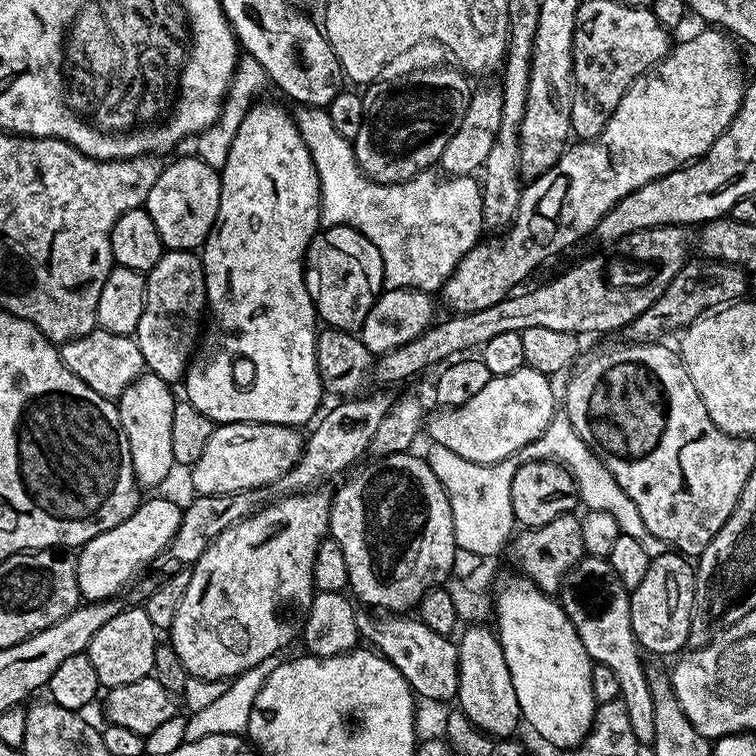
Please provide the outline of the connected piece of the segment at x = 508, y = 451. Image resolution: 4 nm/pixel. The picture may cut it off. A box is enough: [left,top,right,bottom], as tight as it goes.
[426,367,558,464]

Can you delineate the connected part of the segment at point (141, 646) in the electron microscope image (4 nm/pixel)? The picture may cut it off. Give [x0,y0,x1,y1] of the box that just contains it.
[86,606,158,689]

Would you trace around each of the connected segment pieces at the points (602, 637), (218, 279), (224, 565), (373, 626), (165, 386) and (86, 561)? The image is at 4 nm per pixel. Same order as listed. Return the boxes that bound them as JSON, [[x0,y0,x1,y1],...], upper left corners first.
[[558,555,654,746],[183,104,326,428],[170,490,332,682],[356,610,460,703],[118,371,177,489],[75,496,181,601]]

